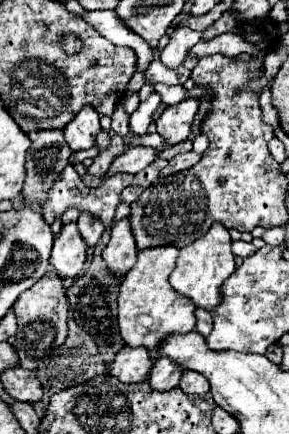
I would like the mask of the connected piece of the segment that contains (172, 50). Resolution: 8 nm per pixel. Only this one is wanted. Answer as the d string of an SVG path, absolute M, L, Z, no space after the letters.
M175 28L171 32L169 44L161 50L161 62L167 68L181 66L183 60L189 56L189 50L201 40L201 32L191 30L191 28Z

